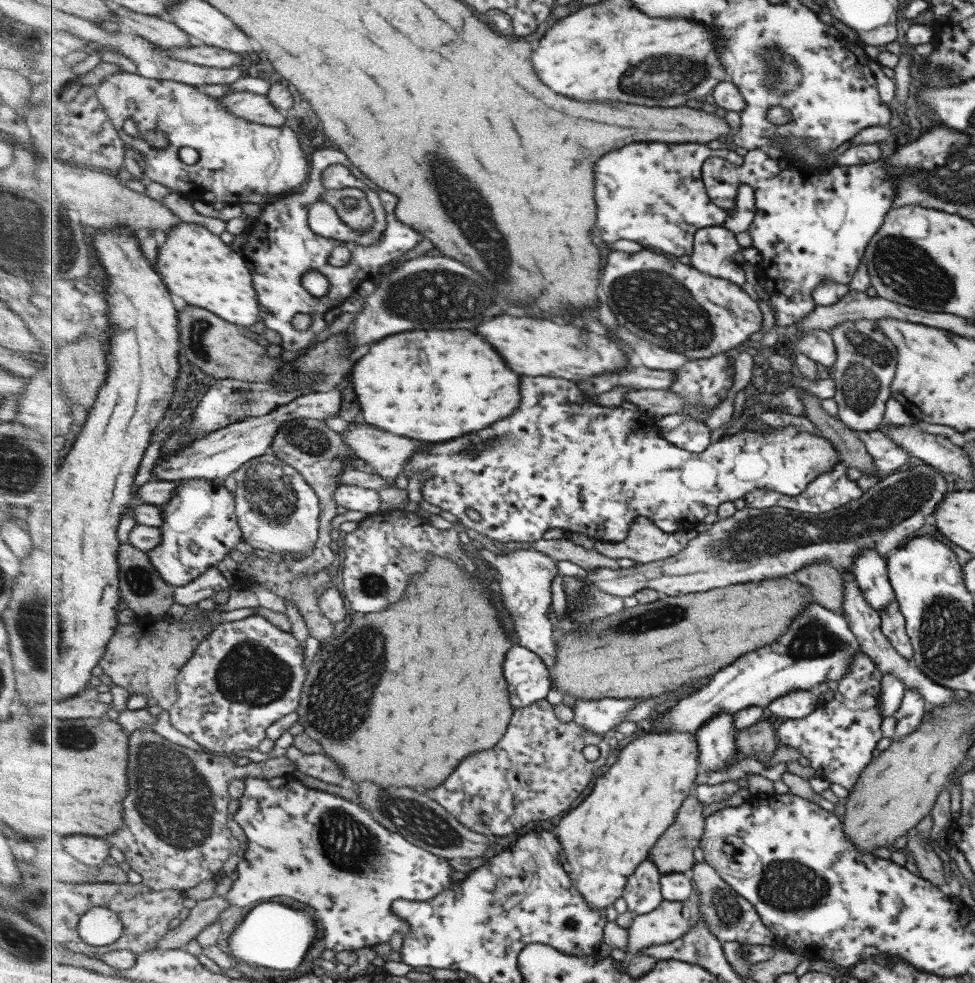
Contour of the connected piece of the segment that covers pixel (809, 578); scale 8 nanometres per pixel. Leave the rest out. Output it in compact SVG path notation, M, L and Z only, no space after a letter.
M830 562L806 566L796 573L799 582L809 587L814 601L841 614L845 606L844 575Z

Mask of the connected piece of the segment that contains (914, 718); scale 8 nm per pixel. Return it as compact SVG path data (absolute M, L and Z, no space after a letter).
M914 688L906 689L901 705L894 714L896 728L894 728L894 737L891 740L900 740L900 738L904 738L904 736L908 736L908 733L916 730L922 724L924 713L927 710L926 700Z

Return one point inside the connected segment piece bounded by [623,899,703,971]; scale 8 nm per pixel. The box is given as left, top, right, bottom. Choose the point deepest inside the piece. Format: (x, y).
(671, 921)

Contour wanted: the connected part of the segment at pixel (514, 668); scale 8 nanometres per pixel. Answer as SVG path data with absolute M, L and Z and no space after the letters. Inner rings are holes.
M524 646L510 650L506 678L510 678L510 690L514 690L514 706L520 709L546 701L554 684L551 668L544 658Z

